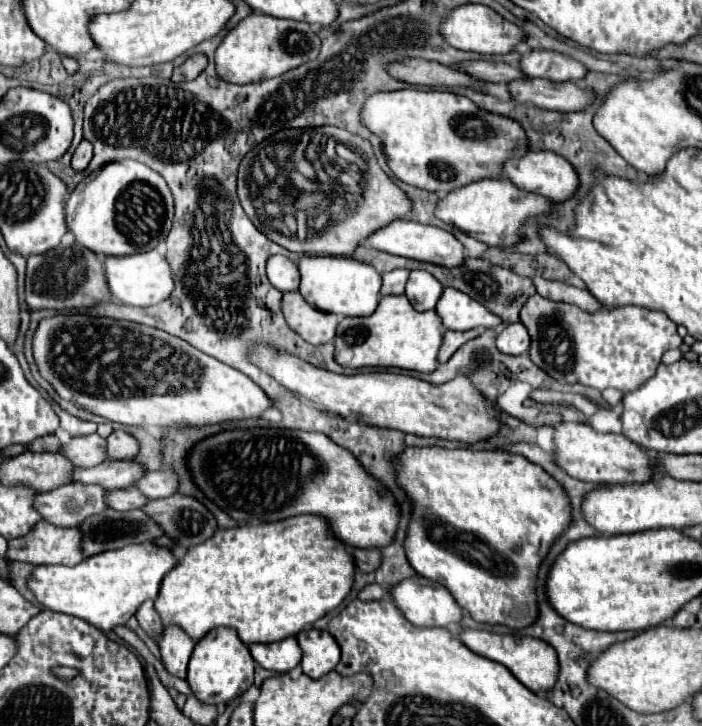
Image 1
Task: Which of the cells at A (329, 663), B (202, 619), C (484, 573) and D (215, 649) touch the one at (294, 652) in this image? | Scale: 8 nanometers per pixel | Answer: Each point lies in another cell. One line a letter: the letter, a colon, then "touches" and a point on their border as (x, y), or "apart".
A: touches (300, 650)
B: touches (271, 642)
C: apart
D: touches (251, 654)

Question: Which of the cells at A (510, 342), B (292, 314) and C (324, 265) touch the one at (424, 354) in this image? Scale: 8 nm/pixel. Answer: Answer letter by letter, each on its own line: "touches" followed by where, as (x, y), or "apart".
A: apart
B: touches (336, 329)
C: touches (366, 315)

